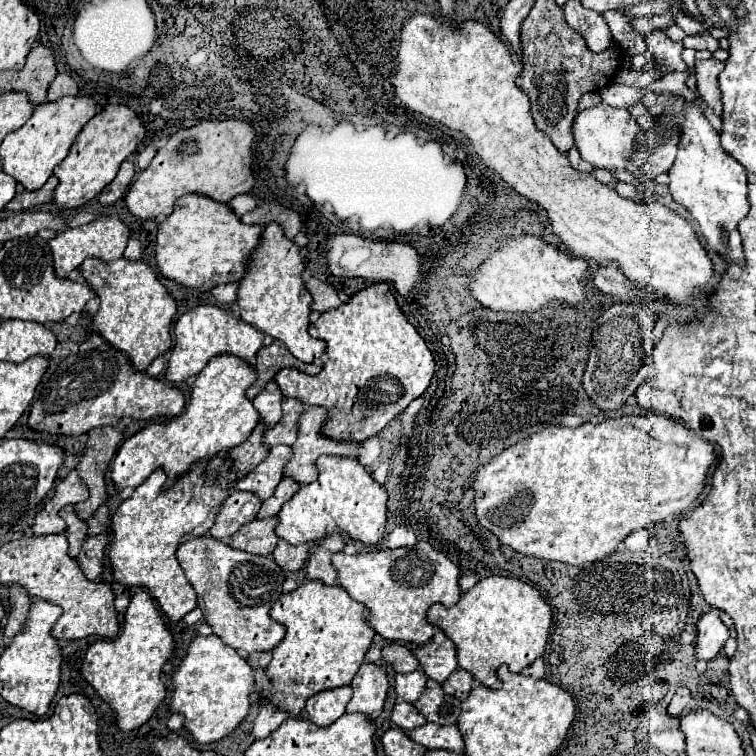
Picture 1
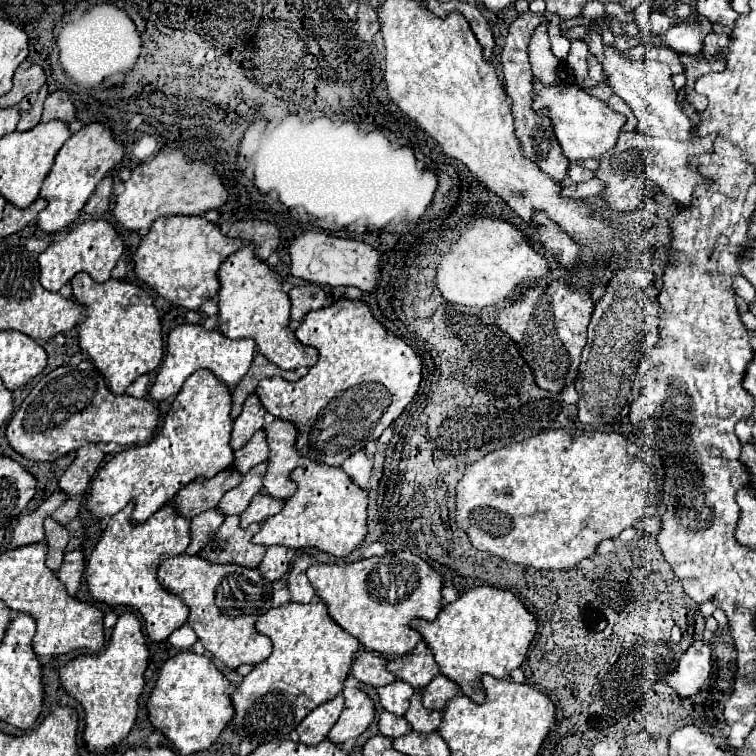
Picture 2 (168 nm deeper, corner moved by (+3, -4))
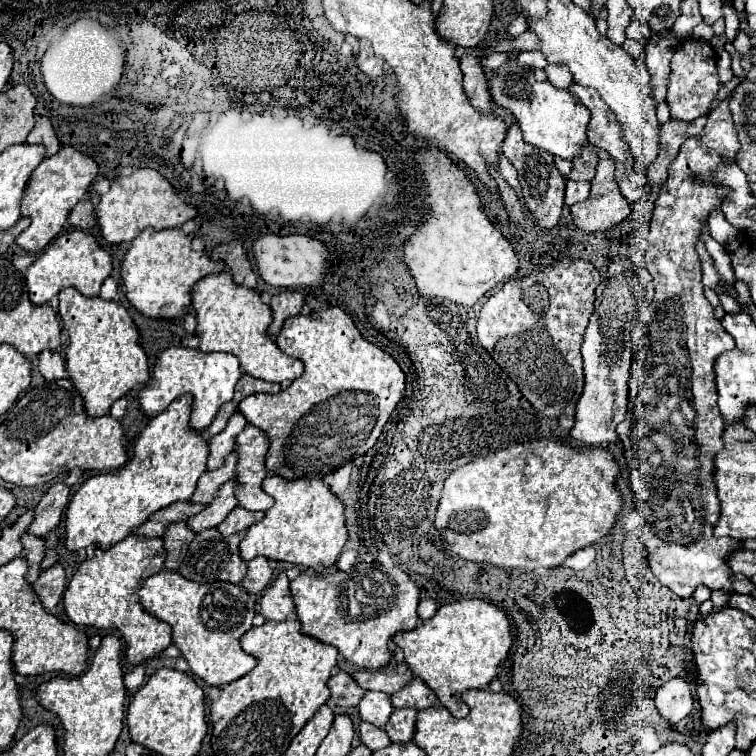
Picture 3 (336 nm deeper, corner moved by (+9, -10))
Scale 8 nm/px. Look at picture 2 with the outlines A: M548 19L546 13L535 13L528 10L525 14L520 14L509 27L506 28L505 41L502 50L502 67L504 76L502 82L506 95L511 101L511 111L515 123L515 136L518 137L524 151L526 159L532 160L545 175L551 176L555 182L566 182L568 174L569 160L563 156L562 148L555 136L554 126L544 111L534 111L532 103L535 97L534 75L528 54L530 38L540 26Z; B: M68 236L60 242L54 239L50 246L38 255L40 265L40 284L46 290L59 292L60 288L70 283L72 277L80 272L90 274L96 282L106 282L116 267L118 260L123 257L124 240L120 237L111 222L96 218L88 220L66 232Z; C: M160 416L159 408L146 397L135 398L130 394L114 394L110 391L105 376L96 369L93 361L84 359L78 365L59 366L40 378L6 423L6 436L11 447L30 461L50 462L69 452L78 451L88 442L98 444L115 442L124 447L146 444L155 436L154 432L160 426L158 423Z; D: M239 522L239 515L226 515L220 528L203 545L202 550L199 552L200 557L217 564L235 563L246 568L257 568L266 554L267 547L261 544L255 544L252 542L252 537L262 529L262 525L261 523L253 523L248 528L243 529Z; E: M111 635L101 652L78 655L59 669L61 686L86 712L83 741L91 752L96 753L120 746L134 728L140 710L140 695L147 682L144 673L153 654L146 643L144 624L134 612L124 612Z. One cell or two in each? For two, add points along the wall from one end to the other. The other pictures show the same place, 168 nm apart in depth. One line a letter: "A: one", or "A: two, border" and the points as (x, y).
A: one
B: one
C: one
D: one
E: one

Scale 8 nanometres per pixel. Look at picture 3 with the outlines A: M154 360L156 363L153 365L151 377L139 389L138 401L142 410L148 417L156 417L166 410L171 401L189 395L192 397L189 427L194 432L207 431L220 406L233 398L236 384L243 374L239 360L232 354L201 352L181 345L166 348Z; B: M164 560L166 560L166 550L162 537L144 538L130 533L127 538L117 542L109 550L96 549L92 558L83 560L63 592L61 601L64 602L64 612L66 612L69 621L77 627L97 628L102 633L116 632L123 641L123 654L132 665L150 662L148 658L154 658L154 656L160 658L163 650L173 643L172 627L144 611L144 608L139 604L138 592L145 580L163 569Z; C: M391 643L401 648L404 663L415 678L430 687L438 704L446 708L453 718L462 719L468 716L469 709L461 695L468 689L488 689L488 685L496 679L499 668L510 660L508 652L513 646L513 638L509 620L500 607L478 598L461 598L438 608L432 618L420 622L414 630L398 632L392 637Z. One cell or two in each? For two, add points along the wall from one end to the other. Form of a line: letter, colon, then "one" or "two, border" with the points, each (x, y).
A: one
B: one
C: one

